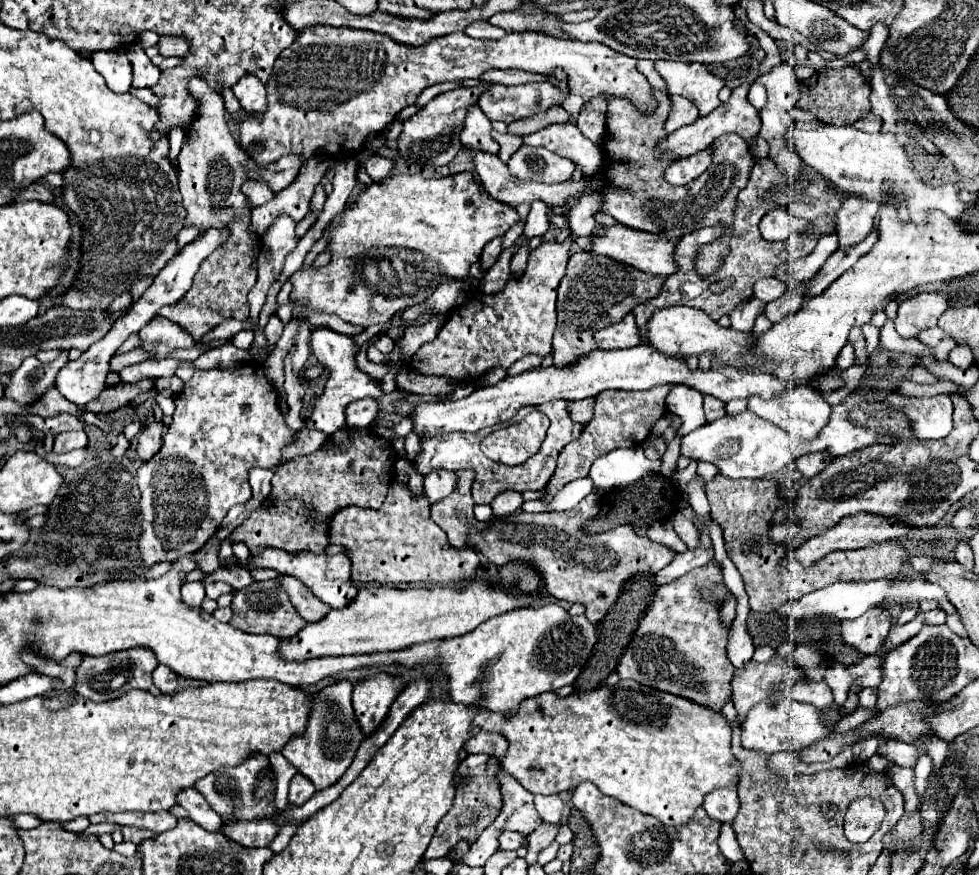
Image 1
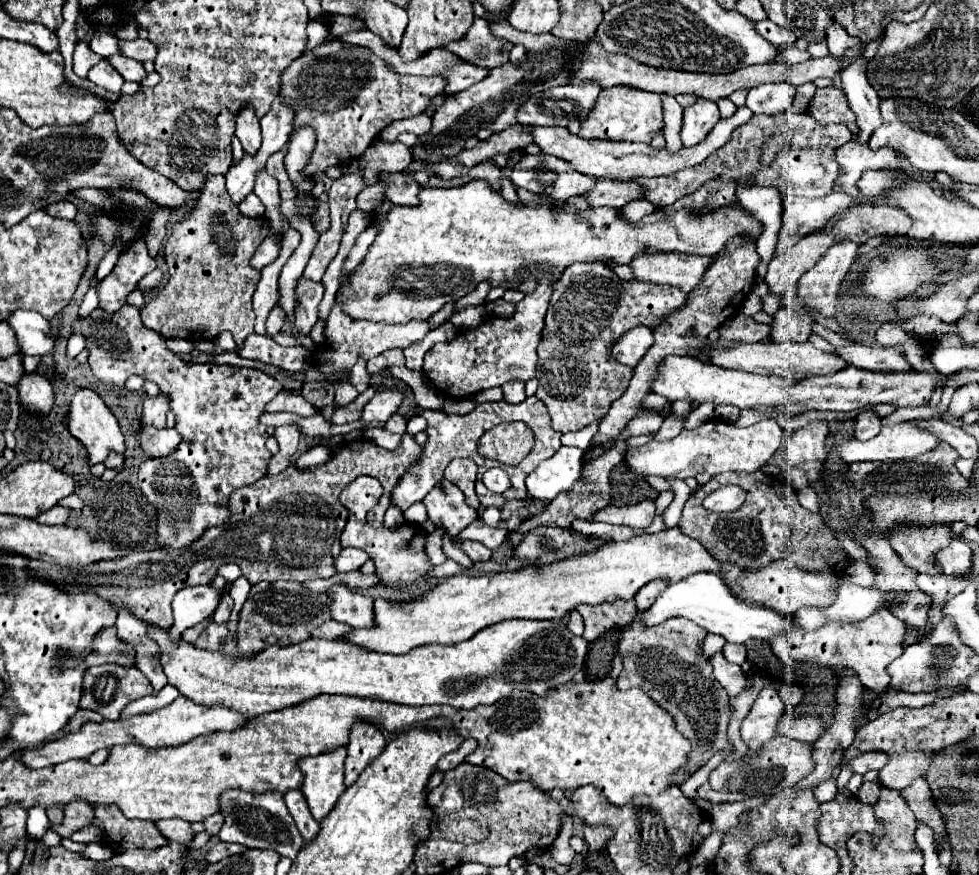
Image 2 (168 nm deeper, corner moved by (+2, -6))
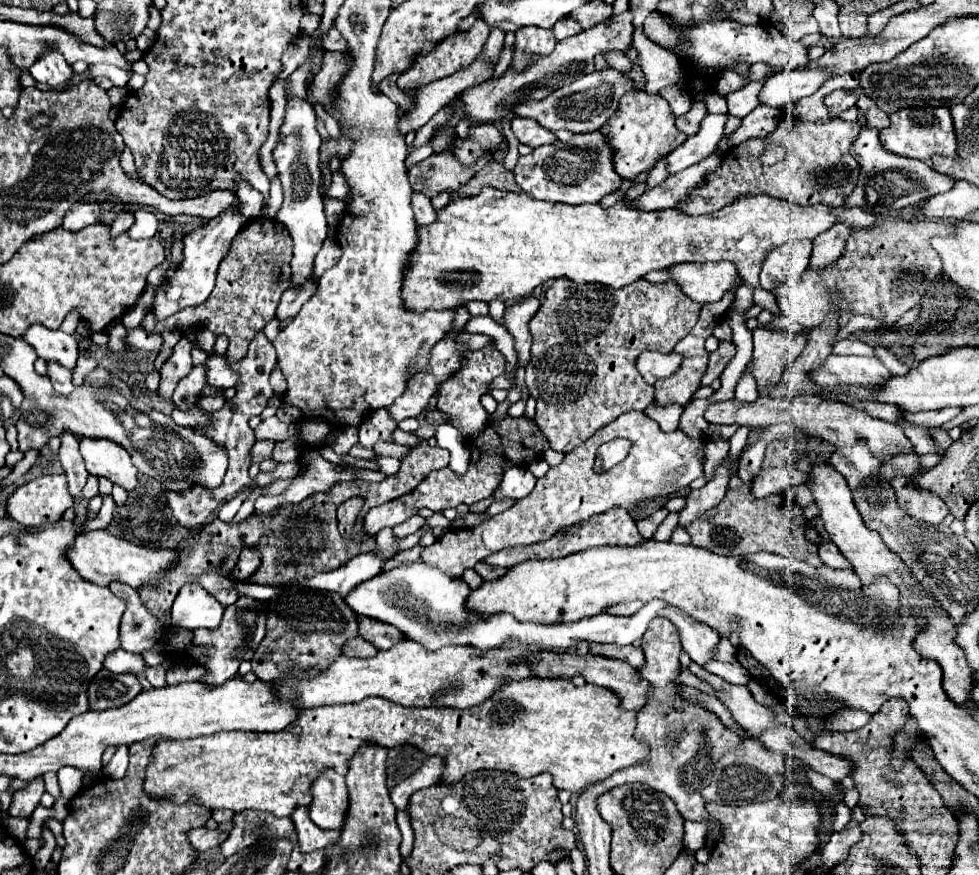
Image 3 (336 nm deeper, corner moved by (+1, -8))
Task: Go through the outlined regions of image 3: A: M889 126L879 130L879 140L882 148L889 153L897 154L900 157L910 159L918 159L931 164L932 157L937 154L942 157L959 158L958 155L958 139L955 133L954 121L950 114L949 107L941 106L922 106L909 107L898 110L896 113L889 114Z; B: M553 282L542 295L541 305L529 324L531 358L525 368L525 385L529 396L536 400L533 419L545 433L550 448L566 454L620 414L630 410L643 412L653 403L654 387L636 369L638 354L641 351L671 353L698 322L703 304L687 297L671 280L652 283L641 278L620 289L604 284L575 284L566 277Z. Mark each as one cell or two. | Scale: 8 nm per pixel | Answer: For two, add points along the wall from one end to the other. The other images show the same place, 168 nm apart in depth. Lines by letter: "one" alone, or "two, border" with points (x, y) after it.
A: one
B: one

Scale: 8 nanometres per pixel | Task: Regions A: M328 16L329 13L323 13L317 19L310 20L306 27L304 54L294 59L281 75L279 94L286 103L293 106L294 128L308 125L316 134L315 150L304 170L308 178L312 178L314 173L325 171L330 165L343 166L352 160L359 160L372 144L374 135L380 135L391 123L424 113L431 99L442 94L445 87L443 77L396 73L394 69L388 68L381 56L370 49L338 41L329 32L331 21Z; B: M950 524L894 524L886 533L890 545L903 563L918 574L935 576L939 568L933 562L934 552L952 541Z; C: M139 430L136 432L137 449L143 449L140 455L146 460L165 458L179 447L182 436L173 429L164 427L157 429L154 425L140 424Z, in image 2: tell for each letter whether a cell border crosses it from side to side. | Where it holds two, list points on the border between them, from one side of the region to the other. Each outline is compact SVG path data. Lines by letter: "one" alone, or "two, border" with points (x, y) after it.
A: two, border (333, 38), (318, 46), (304, 53)
B: one
C: one

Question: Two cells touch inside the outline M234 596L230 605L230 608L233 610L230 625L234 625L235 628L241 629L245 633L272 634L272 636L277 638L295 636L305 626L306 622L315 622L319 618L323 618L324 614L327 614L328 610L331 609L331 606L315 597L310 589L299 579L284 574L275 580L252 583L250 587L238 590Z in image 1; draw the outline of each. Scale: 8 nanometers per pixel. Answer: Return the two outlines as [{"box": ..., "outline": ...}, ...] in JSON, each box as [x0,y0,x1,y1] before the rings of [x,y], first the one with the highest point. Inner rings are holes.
[{"box":[274,574,331,622],"outline":[[[283,574],[274,581],[287,594],[292,608],[295,608],[297,614],[306,622],[315,622],[319,618],[323,618],[324,614],[327,614],[328,610],[331,609],[331,606],[315,597],[310,589],[296,577]]]},{"box":[230,580,305,638],"outline":[[[274,580],[255,582],[244,589],[238,590],[231,601],[232,619],[230,625],[251,634],[272,634],[277,638],[292,637],[305,626],[301,616],[292,608],[287,594],[279,588]]]}]

